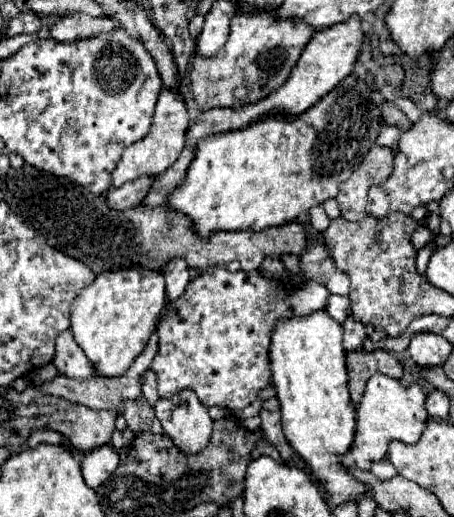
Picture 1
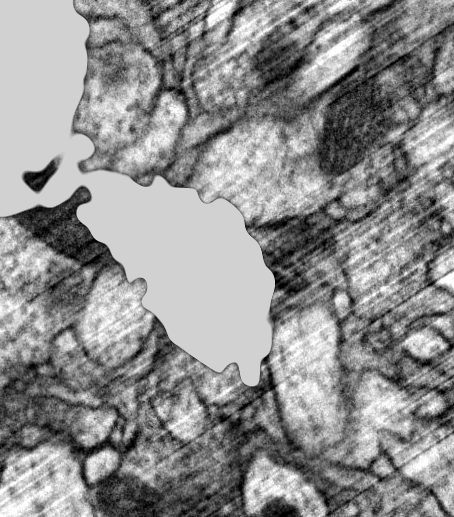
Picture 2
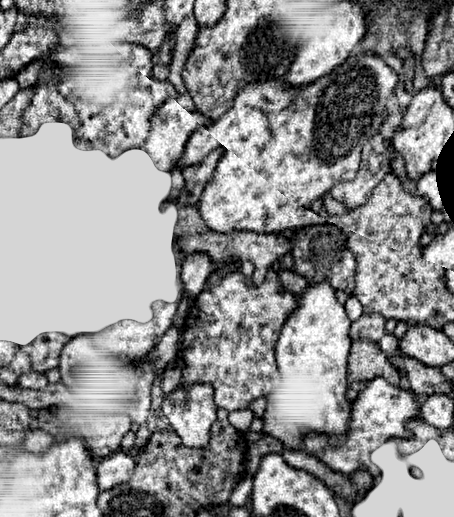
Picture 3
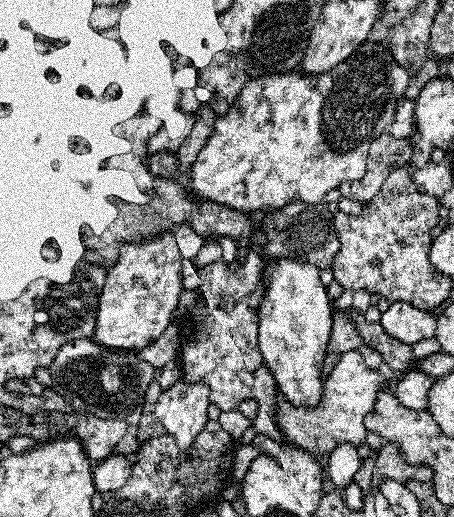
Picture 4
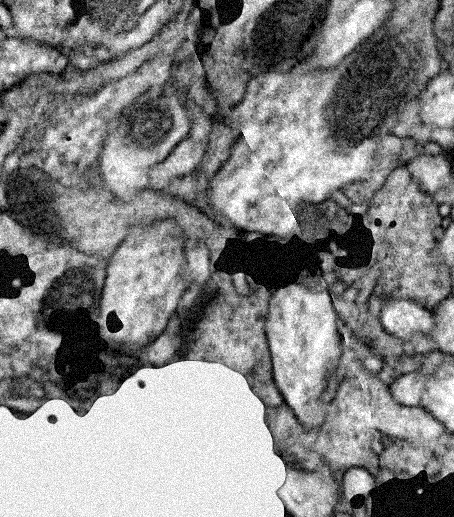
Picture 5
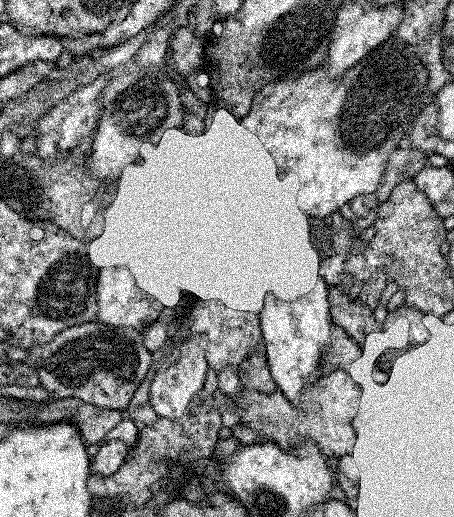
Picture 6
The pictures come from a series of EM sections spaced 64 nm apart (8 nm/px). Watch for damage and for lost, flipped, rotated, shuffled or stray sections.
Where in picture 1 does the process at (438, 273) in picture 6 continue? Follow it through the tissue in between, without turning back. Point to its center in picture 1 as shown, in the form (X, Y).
(387, 291)

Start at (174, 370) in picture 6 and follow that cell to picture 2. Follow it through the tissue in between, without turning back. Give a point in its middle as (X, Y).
(181, 413)

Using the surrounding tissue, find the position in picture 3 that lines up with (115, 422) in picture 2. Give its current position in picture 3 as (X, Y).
(127, 430)

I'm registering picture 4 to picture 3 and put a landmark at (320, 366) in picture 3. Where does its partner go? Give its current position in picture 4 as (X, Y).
(302, 346)

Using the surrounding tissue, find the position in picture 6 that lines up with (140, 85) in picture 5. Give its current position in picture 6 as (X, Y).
(135, 72)

